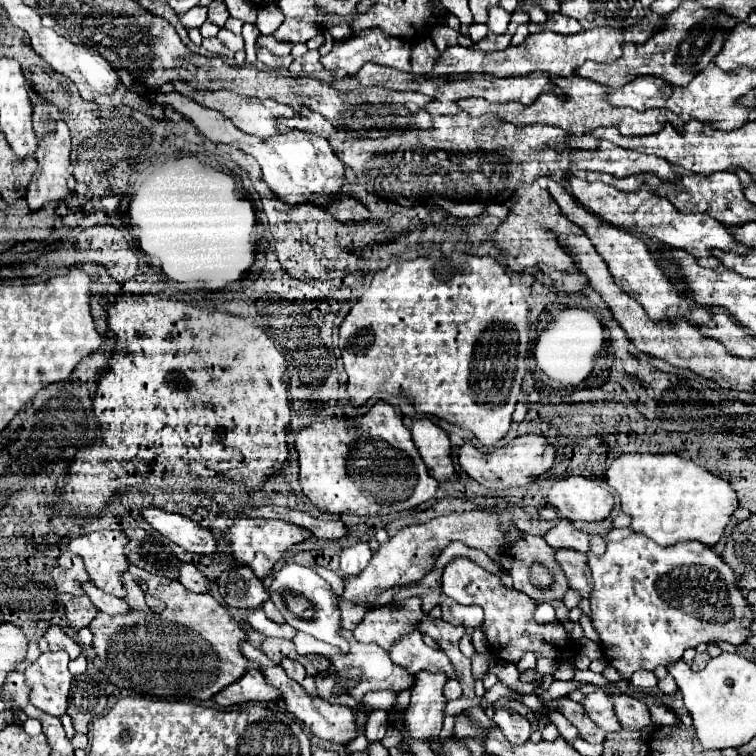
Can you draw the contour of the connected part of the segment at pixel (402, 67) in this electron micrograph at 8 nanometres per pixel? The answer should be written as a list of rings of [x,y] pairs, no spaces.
[[[367,29],[367,31],[361,31],[353,37],[349,37],[349,39],[335,41],[331,53],[321,57],[321,63],[323,63],[325,69],[331,69],[331,71],[341,71],[343,69],[347,75],[359,71],[367,61],[409,73],[411,71],[411,43],[401,41],[397,37],[389,37],[381,29]]]

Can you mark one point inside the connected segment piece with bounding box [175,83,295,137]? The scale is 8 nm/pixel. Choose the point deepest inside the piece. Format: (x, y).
(253, 116)

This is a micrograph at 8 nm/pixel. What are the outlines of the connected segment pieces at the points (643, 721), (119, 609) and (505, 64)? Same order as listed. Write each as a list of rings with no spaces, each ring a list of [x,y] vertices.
[[[613,695],[613,705],[615,705],[615,715],[621,721],[621,725],[629,731],[651,731],[655,729],[651,721],[651,713],[647,703],[631,697],[631,695]]]
[[[85,583],[83,585],[83,591],[89,595],[89,599],[107,615],[117,615],[117,613],[129,613],[131,607],[127,605],[125,599],[119,599],[119,597],[113,597],[101,589],[97,589],[93,583]]]
[[[647,17],[639,25],[631,29],[611,29],[611,27],[597,27],[591,31],[581,31],[575,35],[559,35],[549,29],[539,31],[535,35],[529,35],[521,45],[509,45],[503,51],[483,53],[469,47],[447,47],[433,65],[433,75],[453,75],[453,73],[489,73],[495,77],[517,77],[517,75],[529,75],[535,71],[545,71],[557,77],[569,77],[577,67],[581,67],[587,59],[597,63],[613,63],[621,57],[621,45],[625,43],[643,43],[653,33],[659,31],[659,25],[663,23],[661,17]]]

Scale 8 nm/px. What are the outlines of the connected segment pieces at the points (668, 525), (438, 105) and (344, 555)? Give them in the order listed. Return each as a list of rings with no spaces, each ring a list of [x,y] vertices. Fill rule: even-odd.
[[[623,453],[607,469],[607,483],[617,491],[623,513],[633,519],[631,529],[659,545],[701,541],[713,547],[739,507],[733,487],[725,479],[679,455]]]
[[[431,101],[425,107],[431,115],[455,115],[455,113],[461,111],[453,101]]]
[[[357,543],[353,547],[347,547],[341,551],[341,575],[343,577],[357,577],[365,565],[369,565],[371,559],[371,549],[369,543]]]

